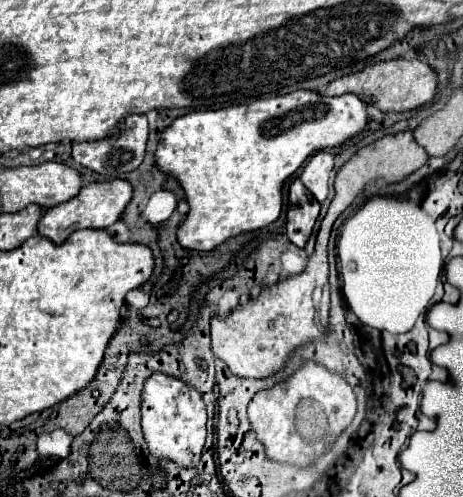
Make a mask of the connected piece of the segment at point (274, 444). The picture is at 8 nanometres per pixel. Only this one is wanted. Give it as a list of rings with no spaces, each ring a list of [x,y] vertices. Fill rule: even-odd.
[[[305,362],[291,376],[253,396],[249,420],[271,460],[285,460],[303,468],[319,458],[335,442],[337,434],[349,426],[355,414],[355,394],[341,374],[327,370],[319,362]]]

